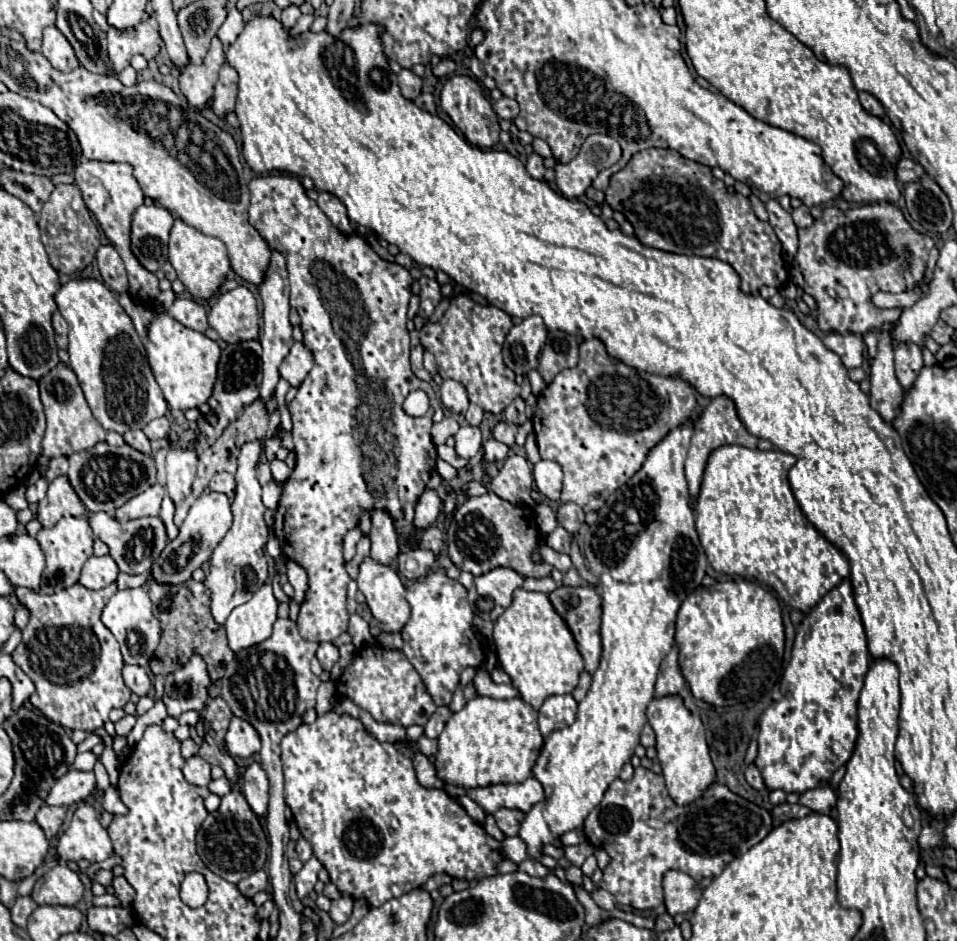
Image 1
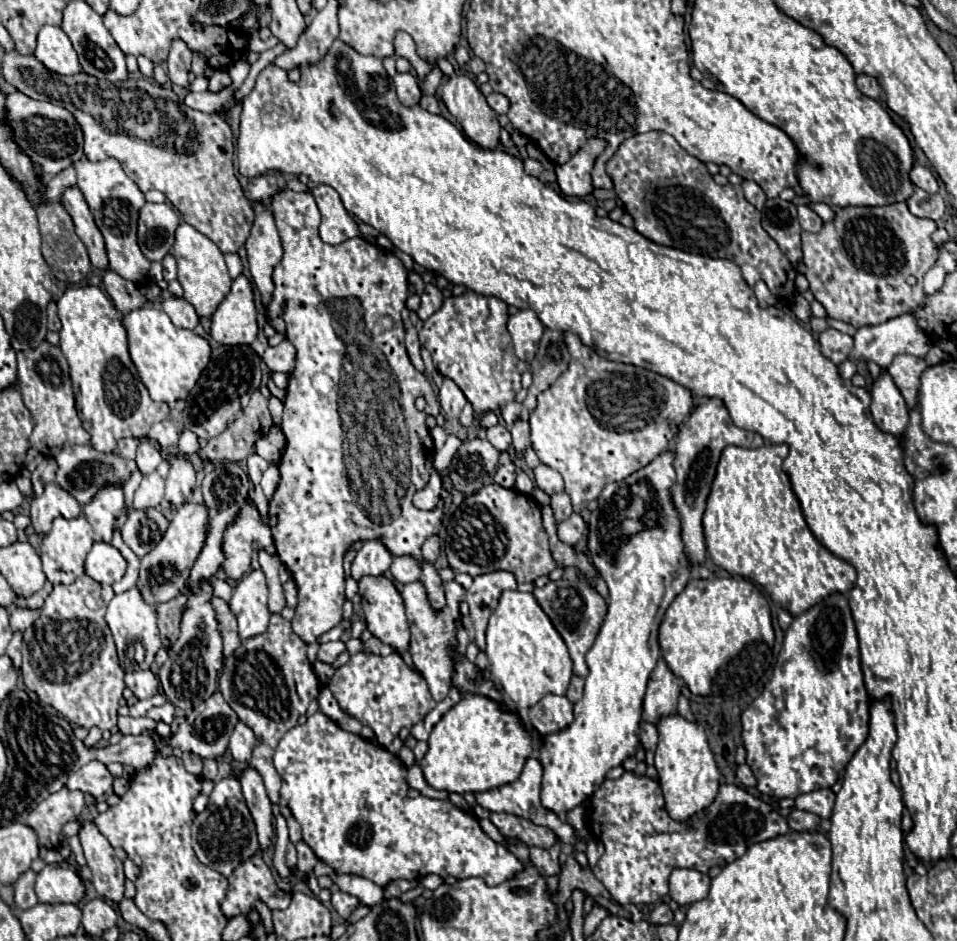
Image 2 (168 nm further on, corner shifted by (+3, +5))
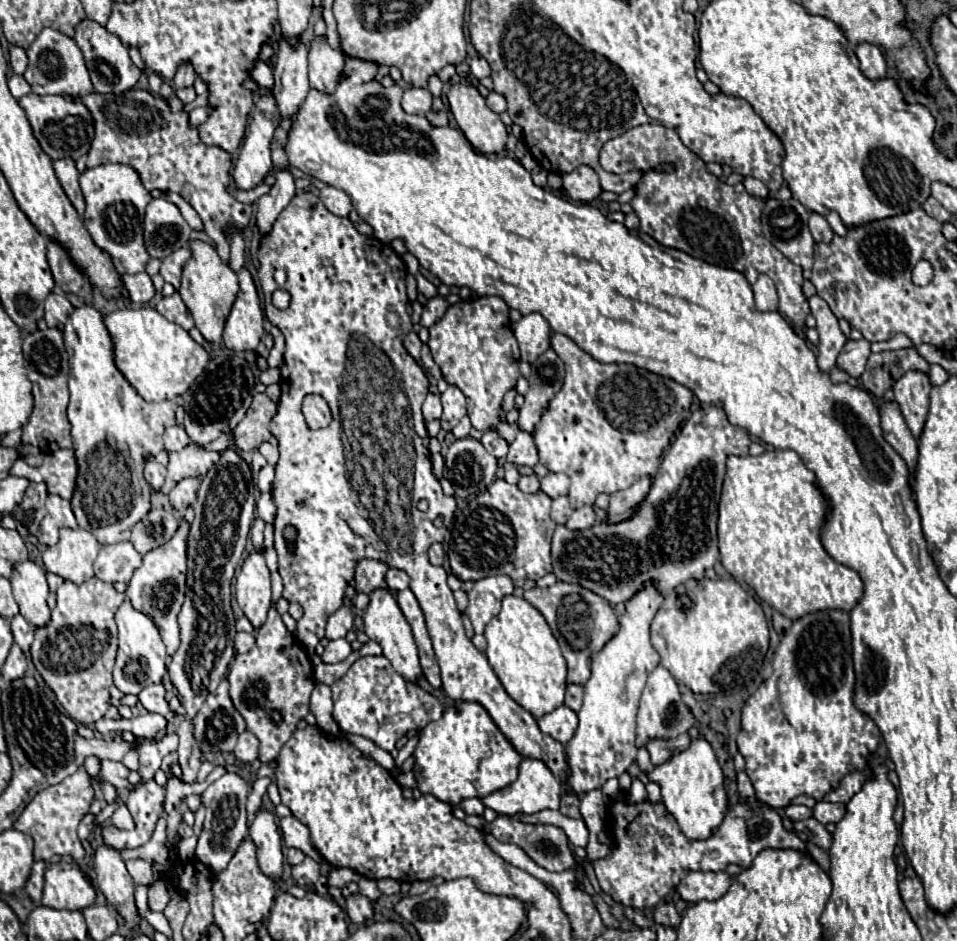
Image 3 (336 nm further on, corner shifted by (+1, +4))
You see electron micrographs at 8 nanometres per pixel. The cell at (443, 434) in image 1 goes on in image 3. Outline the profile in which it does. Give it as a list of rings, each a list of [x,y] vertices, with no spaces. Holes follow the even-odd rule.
[[[429,393],[425,403],[423,403],[423,417],[425,421],[433,421],[433,419],[439,419],[441,417],[441,403],[439,403],[439,395],[433,395]]]

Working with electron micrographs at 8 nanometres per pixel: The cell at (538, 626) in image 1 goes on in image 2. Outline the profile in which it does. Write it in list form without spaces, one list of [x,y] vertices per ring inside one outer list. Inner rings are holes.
[[[505,590],[499,606],[489,618],[487,648],[491,664],[491,678],[503,686],[505,696],[515,702],[519,716],[525,720],[527,710],[547,694],[563,696],[571,680],[571,658],[565,642],[553,628],[547,614],[541,610],[533,594]]]

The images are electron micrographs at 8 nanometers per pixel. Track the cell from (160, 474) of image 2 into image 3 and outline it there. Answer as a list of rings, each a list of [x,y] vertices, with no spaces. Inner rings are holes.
[[[187,445],[183,451],[169,453],[169,465],[167,465],[167,477],[165,477],[165,485],[161,489],[153,489],[151,487],[151,495],[167,495],[177,481],[181,481],[183,477],[199,477],[203,473],[209,471],[209,467],[213,467],[219,459],[219,453],[213,451],[203,451],[197,445]]]

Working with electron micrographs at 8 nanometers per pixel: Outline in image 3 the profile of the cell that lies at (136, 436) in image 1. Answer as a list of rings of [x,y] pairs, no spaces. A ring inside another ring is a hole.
[[[149,461],[149,463],[145,465],[145,481],[147,481],[151,487],[161,487],[163,477],[165,477],[165,471],[163,471],[163,467],[157,465],[155,461]]]

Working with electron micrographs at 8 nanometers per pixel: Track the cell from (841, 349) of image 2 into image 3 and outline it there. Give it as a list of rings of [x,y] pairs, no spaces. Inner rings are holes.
[[[813,295],[809,299],[811,313],[817,319],[817,331],[819,331],[819,345],[817,345],[817,361],[823,371],[831,371],[837,365],[837,355],[847,343],[847,337],[839,329],[837,317],[831,313],[829,305]]]

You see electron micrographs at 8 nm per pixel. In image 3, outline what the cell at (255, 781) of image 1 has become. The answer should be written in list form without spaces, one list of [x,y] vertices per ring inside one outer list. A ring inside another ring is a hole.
[[[259,807],[249,833],[251,833],[251,841],[257,847],[257,859],[259,859],[261,871],[277,879],[279,883],[279,877],[283,871],[283,853],[281,853],[283,843],[281,843],[281,835],[273,813],[269,813],[265,807]]]

